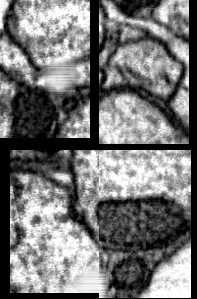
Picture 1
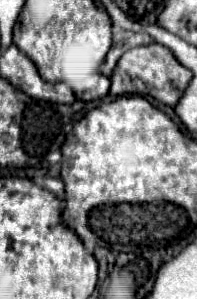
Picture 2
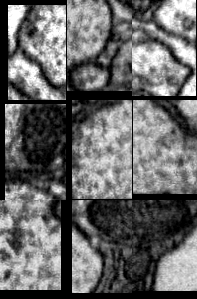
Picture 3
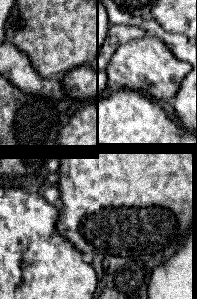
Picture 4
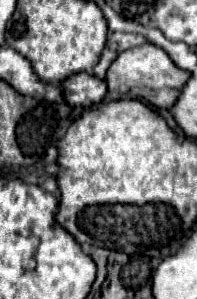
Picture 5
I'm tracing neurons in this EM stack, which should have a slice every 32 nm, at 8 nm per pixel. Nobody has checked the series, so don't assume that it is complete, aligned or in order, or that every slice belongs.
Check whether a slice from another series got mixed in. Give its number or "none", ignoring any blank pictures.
none

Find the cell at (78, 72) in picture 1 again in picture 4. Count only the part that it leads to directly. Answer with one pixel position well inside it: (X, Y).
(81, 83)

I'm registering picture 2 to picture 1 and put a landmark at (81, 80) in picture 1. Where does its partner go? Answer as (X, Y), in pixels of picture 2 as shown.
(90, 92)

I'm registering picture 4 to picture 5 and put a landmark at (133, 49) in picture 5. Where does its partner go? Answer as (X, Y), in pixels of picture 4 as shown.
(132, 42)

